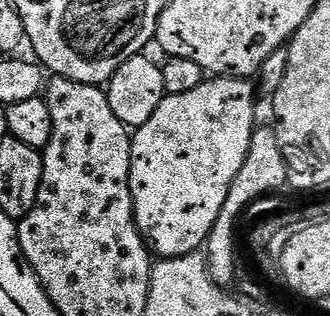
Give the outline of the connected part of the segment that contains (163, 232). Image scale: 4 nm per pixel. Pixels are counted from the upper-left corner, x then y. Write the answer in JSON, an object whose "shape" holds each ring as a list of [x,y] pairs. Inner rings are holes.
{"shape":[[[205,78],[204,83],[198,85],[198,89],[190,89],[190,93],[165,95],[163,101],[158,105],[158,109],[154,111],[154,117],[150,117],[150,121],[146,121],[146,125],[135,128],[132,135],[132,200],[136,210],[136,223],[139,224],[145,240],[150,244],[151,250],[160,259],[174,259],[183,255],[191,255],[199,252],[207,244],[214,225],[222,213],[222,205],[226,205],[230,185],[234,185],[234,177],[238,177],[238,169],[242,169],[242,165],[246,161],[252,134],[256,132],[258,126],[258,120],[256,120],[257,88],[255,86],[252,88],[250,84],[251,82],[248,79]]]}

